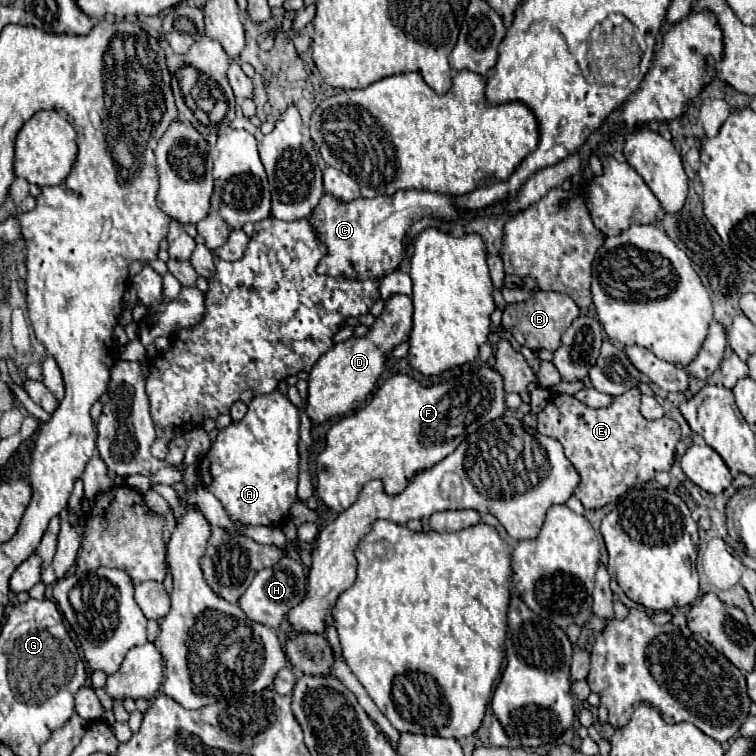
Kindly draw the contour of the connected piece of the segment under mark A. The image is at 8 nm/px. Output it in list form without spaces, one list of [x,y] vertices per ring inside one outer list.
[[[274,391],[270,395],[258,395],[250,401],[248,413],[240,423],[232,423],[218,433],[214,445],[200,461],[200,479],[210,493],[214,493],[226,513],[246,525],[282,525],[286,521],[288,509],[296,497],[298,485],[298,409],[288,401],[288,397]]]

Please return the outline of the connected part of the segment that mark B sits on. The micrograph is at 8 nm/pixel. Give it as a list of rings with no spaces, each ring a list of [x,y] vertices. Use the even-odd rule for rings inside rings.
[[[538,291],[534,293],[530,299],[522,301],[522,303],[510,303],[504,309],[504,319],[502,319],[502,327],[508,329],[512,333],[512,337],[532,349],[546,349],[546,351],[556,351],[558,343],[560,343],[560,335],[570,327],[570,323],[580,315],[580,309],[576,307],[576,303],[562,293],[544,293]],[[516,311],[516,313],[514,313]]]

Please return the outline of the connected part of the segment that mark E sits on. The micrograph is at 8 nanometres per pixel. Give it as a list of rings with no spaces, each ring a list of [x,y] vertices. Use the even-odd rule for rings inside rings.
[[[634,387],[614,397],[612,403],[602,409],[582,407],[582,403],[570,395],[556,395],[538,413],[538,433],[560,441],[568,461],[578,471],[580,483],[574,489],[574,497],[578,497],[586,509],[604,507],[628,489],[654,479],[656,471],[668,471],[672,467],[680,439],[678,423],[666,415],[658,421],[648,421],[640,415],[638,407],[640,391]]]

